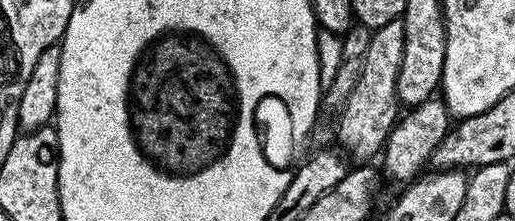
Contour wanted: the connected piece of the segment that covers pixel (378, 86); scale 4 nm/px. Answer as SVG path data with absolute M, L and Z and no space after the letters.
M402 18L389 20L389 24L381 24L381 28L371 32L369 52L365 55L365 69L361 71L361 80L357 80L357 88L353 88L353 96L349 96L349 108L345 108L345 116L341 116L339 125L338 145L352 159L355 157L359 158L355 160L371 160L375 153L376 157L386 147L387 138L401 110L397 96L401 52L405 52L405 28Z

